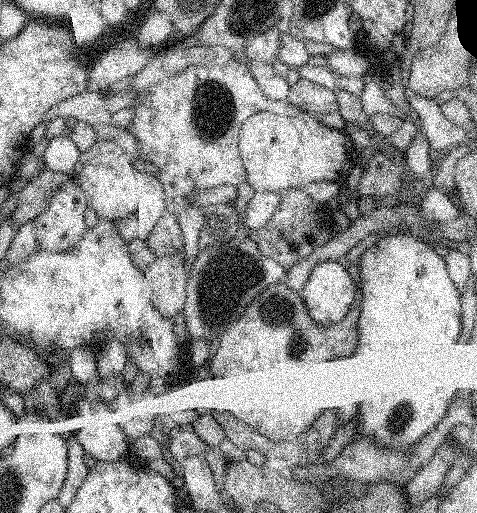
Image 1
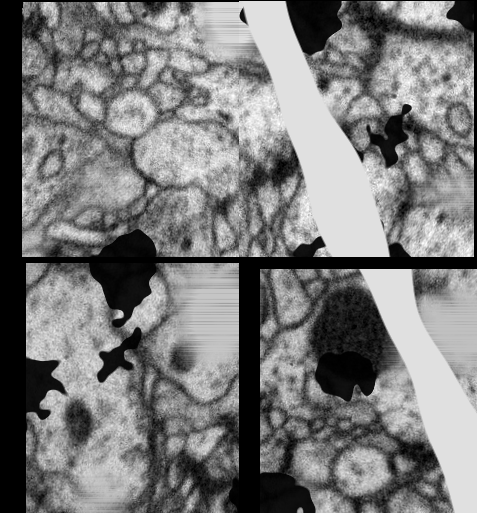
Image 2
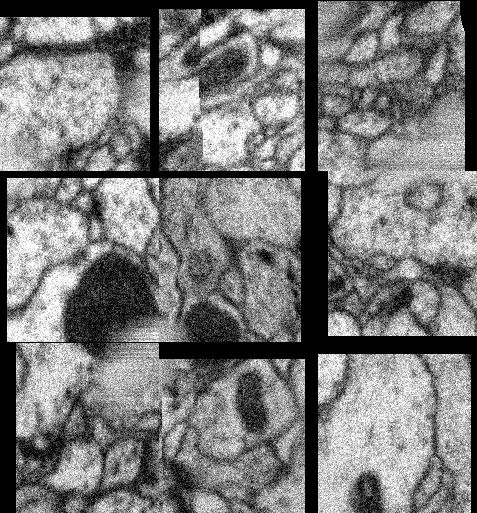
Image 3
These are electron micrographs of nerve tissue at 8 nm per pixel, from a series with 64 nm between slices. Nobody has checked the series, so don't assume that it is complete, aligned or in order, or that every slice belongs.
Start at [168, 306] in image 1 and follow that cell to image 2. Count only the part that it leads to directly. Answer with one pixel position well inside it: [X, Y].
[295, 304]

